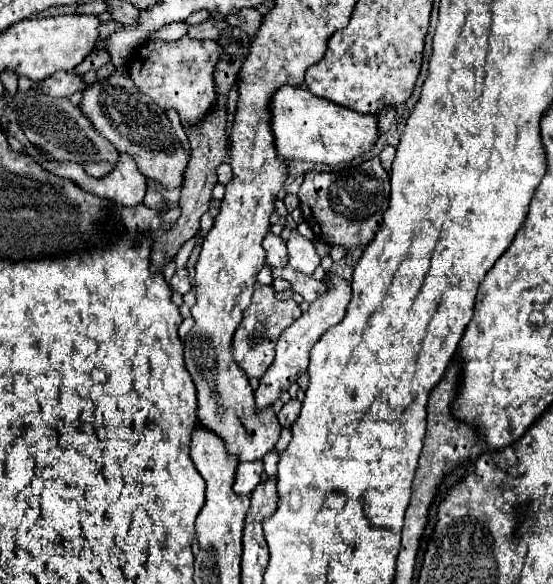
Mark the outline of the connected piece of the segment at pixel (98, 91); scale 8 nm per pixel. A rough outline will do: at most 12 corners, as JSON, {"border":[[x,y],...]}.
{"border":[[126,69],[82,91],[82,113],[166,189],[190,161]]}

